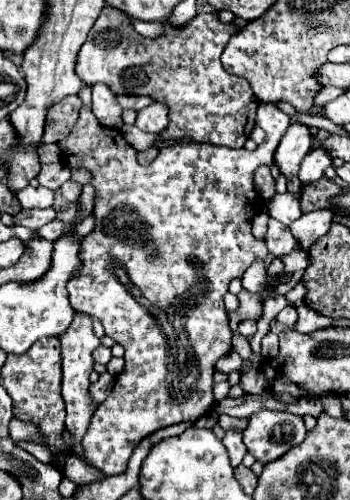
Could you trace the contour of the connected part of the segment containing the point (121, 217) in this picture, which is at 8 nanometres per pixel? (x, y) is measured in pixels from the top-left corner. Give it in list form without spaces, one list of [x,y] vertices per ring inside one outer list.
[[[82,88],[78,92],[78,96],[82,98],[82,104],[84,104],[82,110],[80,110],[80,118],[78,118],[76,126],[72,128],[72,132],[64,140],[58,142],[58,146],[62,150],[62,156],[64,156],[68,168],[88,168],[88,164],[94,164],[88,170],[94,176],[92,184],[96,188],[96,206],[94,206],[96,228],[84,238],[84,246],[82,246],[82,252],[80,252],[80,258],[84,258],[84,270],[80,272],[80,276],[76,276],[76,278],[72,278],[72,282],[68,282],[70,304],[72,304],[74,310],[80,310],[80,312],[96,316],[102,322],[106,334],[112,336],[116,342],[122,340],[122,346],[126,350],[126,354],[124,354],[124,362],[126,362],[124,370],[116,376],[116,384],[114,384],[108,400],[96,408],[96,414],[92,416],[92,420],[88,424],[88,430],[86,430],[86,434],[82,438],[82,450],[84,450],[84,460],[88,464],[100,468],[106,476],[114,476],[114,474],[122,474],[126,470],[128,458],[130,458],[132,450],[136,448],[136,444],[142,438],[146,438],[148,434],[152,434],[152,432],[156,432],[160,428],[166,428],[170,424],[196,422],[198,418],[202,418],[204,414],[208,414],[214,408],[214,394],[212,394],[214,366],[232,348],[232,344],[230,344],[232,330],[230,330],[230,324],[228,324],[228,312],[224,308],[224,294],[228,292],[228,284],[234,278],[242,278],[242,274],[250,268],[250,264],[254,260],[258,260],[258,258],[264,260],[268,256],[266,242],[258,242],[252,236],[252,232],[250,232],[250,220],[264,206],[264,198],[254,188],[254,170],[258,166],[262,166],[262,164],[272,166],[272,154],[276,152],[276,146],[278,146],[280,138],[284,136],[286,128],[290,126],[290,118],[288,118],[288,114],[278,110],[278,106],[274,106],[274,104],[259,104],[256,112],[256,124],[266,132],[266,140],[254,152],[248,152],[246,148],[234,150],[234,148],[214,146],[214,144],[176,144],[176,146],[162,148],[152,164],[140,166],[138,160],[136,160],[136,150],[126,144],[122,134],[118,130],[114,130],[114,128],[102,126],[96,120],[96,116],[92,114],[92,110],[90,110],[90,88]]]

